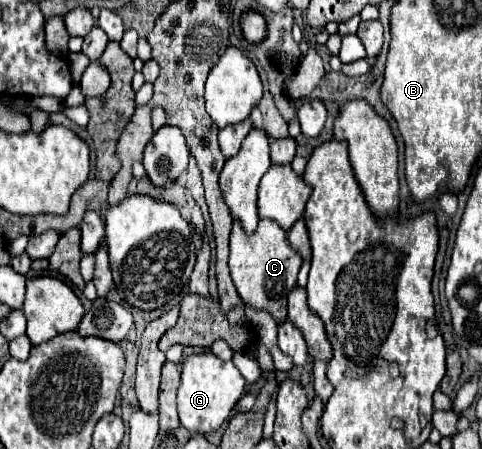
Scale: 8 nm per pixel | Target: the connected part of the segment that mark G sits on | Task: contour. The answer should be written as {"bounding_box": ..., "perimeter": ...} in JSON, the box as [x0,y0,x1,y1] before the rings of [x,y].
{"bounding_box":[178,352,246,432],"perimeter":[[[212,352],[188,356],[182,366],[182,382],[178,390],[180,424],[190,432],[216,432],[230,418],[236,402],[244,394],[244,386],[246,380],[242,380],[242,374],[234,368],[232,362],[224,362]]]}

